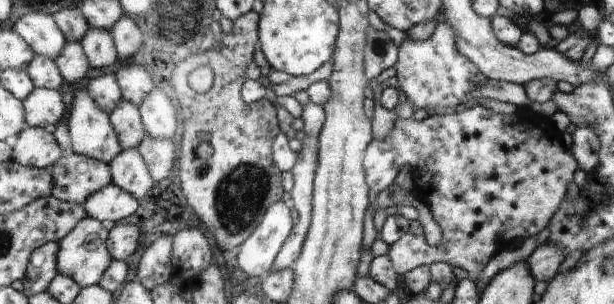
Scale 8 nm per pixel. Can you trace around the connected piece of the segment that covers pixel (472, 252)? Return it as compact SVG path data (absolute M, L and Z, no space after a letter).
M478 106L473 107L473 109L465 109L462 113L447 114L445 116L429 116L423 121L416 121L413 117L410 119L398 118L395 121L395 127L391 129L390 136L387 136L383 141L381 141L381 139L373 139L372 144L368 146L367 156L364 158L363 164L364 169L367 171L367 185L371 187L372 195L377 197L381 191L385 191L385 189L391 187L401 168L409 165L409 167L412 168L413 178L416 182L414 193L424 199L432 209L436 222L443 232L441 244L438 247L429 246L425 239L421 223L418 220L411 221L408 231L389 247L388 257L391 259L393 268L397 271L397 274L405 275L417 267L430 266L436 261L443 261L451 267L459 267L463 269L463 271L467 271L467 273L469 273L468 279L476 285L481 279L481 275L485 273L487 264L491 261L495 253L498 252L499 244L508 247L518 239L525 241L529 239L529 237L533 237L533 235L537 235L537 233L543 231L550 223L552 217L559 211L561 204L563 204L563 197L565 197L565 193L567 193L567 185L571 183L573 171L577 169L577 159L576 157L571 157L569 151L565 149L565 143L563 143L563 137L561 137L561 135L563 135L563 132L557 129L557 125L553 123L551 116L540 116L532 113L529 108L519 113L513 113L513 115L502 115Z

